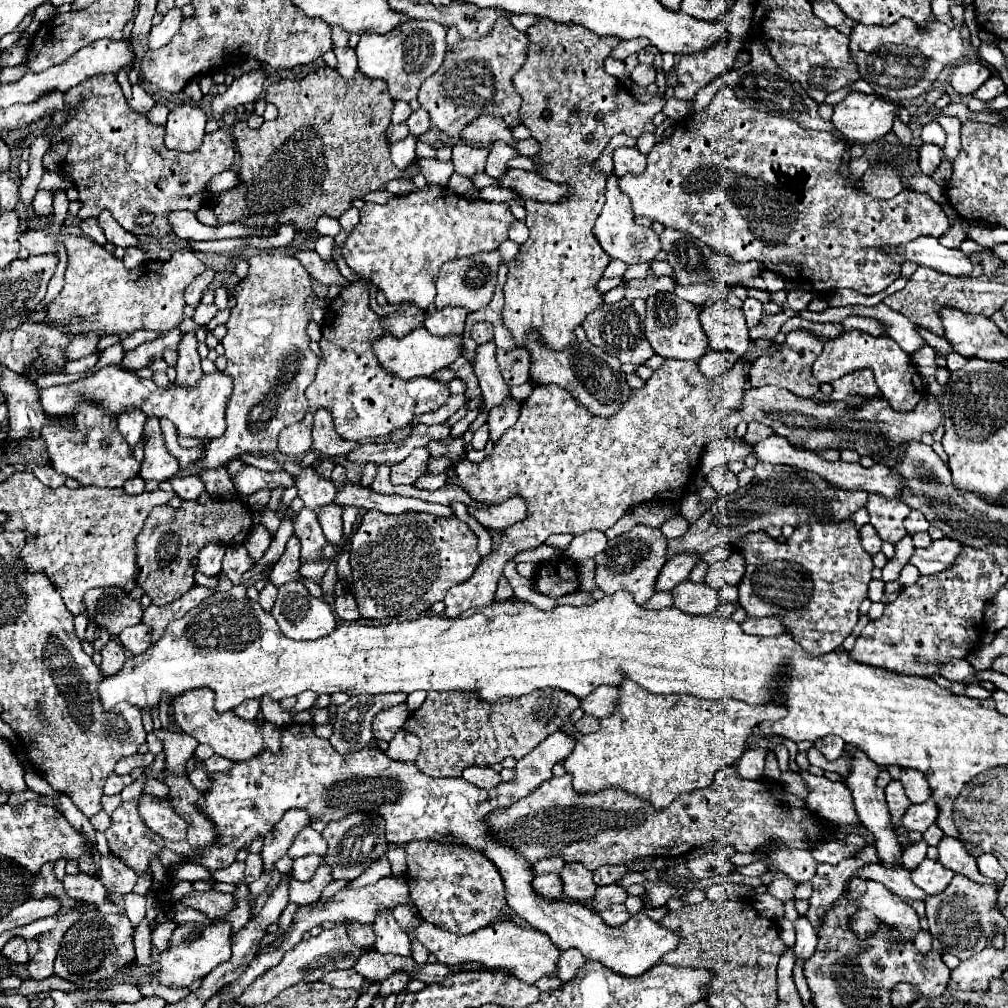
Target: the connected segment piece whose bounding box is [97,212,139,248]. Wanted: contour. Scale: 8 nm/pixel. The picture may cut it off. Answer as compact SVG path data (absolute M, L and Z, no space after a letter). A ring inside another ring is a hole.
M103 212L101 218L97 218L97 220L99 220L99 226L103 228L103 232L105 232L105 236L107 236L107 240L109 240L111 244L121 246L121 248L139 246L139 238L133 236L133 234L129 234L129 232L125 232L125 230L121 228L121 224L117 224L115 218L113 218L109 212Z

